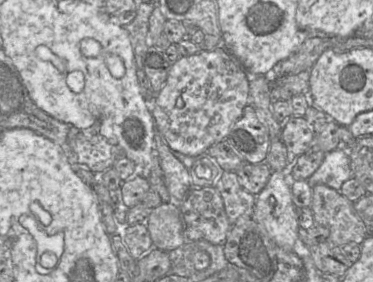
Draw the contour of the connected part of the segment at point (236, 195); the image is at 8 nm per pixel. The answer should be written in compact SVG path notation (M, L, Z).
M222 171L216 188L223 199L225 211L231 226L247 210L254 209L256 198L243 188L236 172Z

